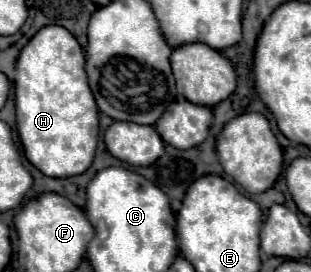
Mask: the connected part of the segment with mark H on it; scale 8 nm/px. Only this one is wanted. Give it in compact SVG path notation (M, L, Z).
M44 26L16 62L16 122L24 154L40 172L68 178L90 168L98 144L98 106L84 72L84 51L62 26Z

